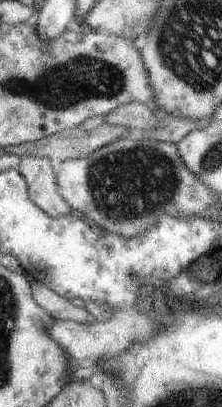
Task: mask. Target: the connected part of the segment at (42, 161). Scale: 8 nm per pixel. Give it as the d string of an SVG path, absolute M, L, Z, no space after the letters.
M22 155L16 166L18 174L23 176L28 198L44 214L52 218L61 217L70 212L69 206L58 194L53 165L47 158Z

